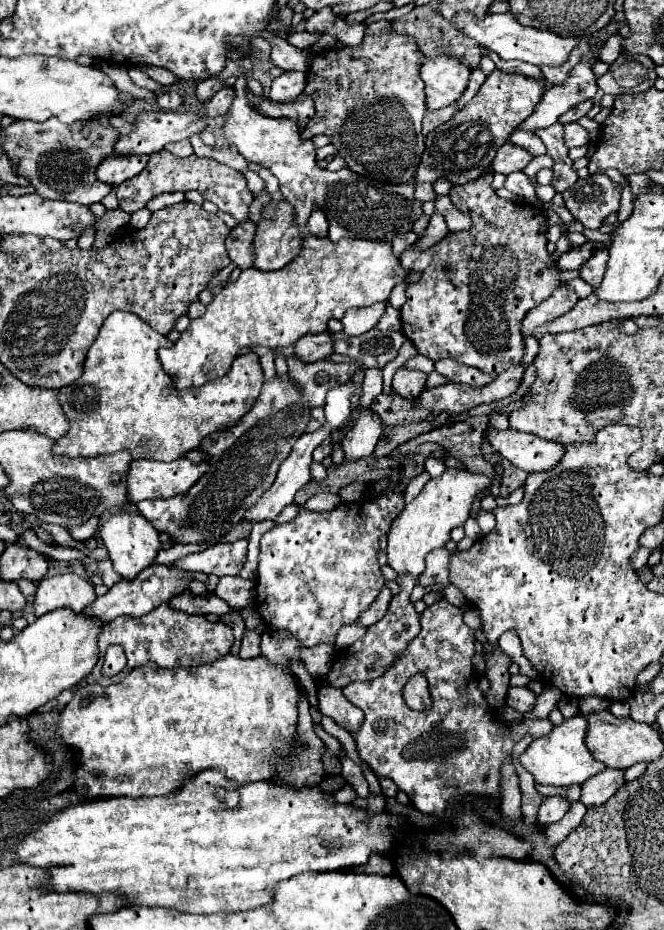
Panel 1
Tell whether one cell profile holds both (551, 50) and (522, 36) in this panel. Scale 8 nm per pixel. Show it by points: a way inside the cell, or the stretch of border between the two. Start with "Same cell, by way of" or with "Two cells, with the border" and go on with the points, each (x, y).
Same cell, by way of (547, 43)

